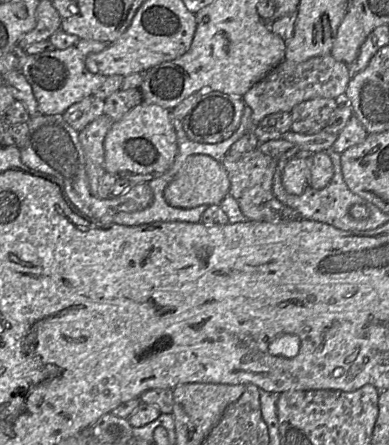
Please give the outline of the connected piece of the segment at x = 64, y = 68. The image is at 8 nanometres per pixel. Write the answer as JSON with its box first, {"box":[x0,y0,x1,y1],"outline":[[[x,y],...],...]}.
{"box":[20,40,108,115],"outline":[[[80,40],[64,50],[48,50],[27,55],[20,71],[32,87],[38,103],[38,112],[43,115],[63,114],[71,105],[92,96],[106,80],[106,76],[93,74],[86,68],[85,61],[90,54],[103,51],[108,43],[94,40]]]}

